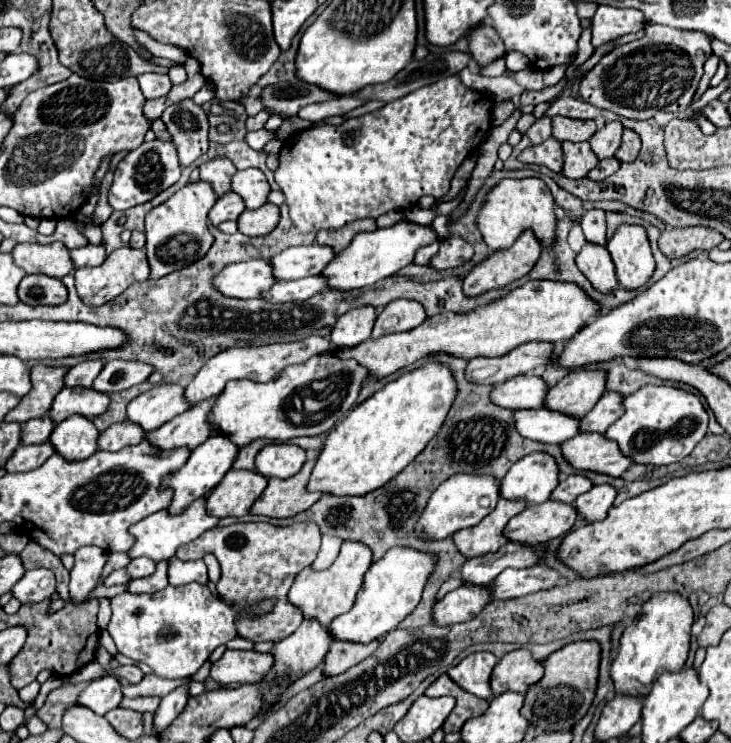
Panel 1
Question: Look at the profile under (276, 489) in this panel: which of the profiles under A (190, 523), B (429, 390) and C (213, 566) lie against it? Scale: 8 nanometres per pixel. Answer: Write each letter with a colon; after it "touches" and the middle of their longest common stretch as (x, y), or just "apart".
A: apart
B: touches (310, 476)
C: apart

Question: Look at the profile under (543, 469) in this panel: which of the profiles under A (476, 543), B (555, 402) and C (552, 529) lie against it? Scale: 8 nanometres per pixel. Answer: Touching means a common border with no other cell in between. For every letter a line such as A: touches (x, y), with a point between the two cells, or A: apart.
A: touches (516, 499)
B: apart
C: touches (539, 503)

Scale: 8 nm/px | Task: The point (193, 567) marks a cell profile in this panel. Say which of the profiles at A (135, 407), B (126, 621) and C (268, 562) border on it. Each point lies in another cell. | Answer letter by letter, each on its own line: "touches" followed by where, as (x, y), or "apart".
A: apart
B: touches (187, 583)
C: touches (187, 560)

